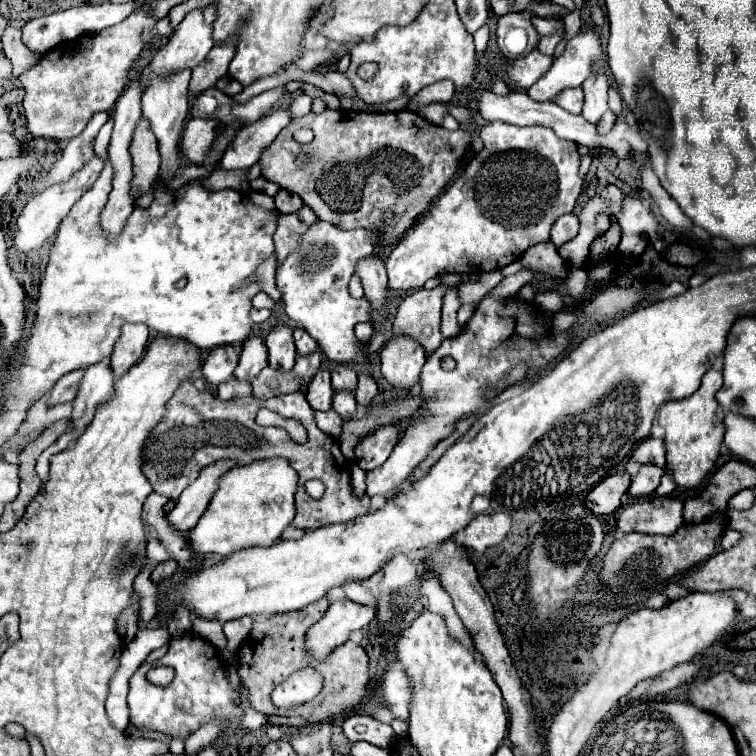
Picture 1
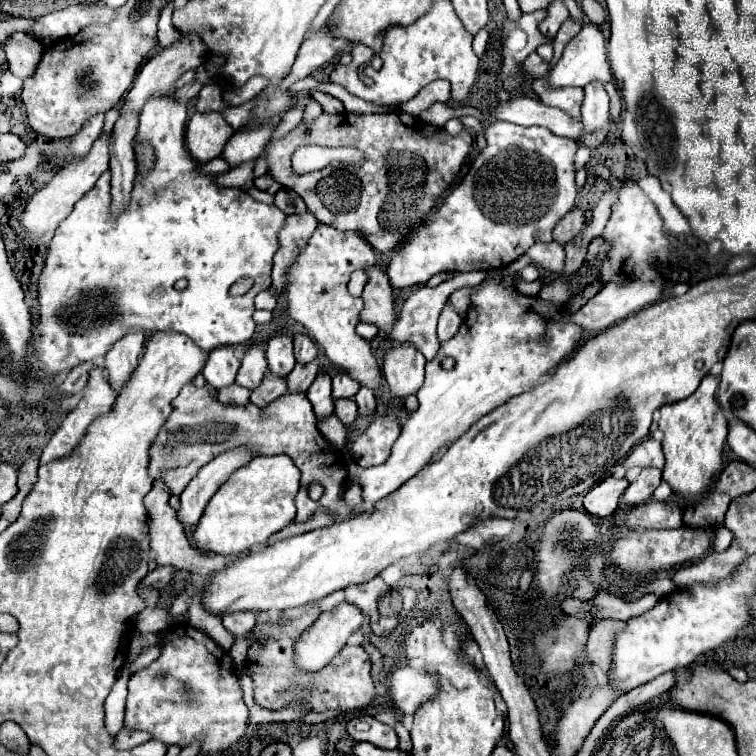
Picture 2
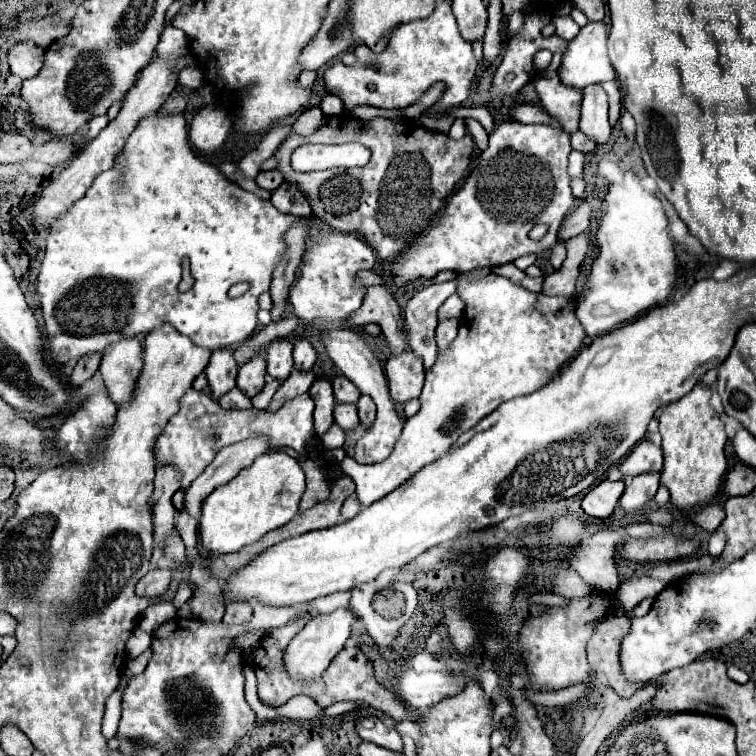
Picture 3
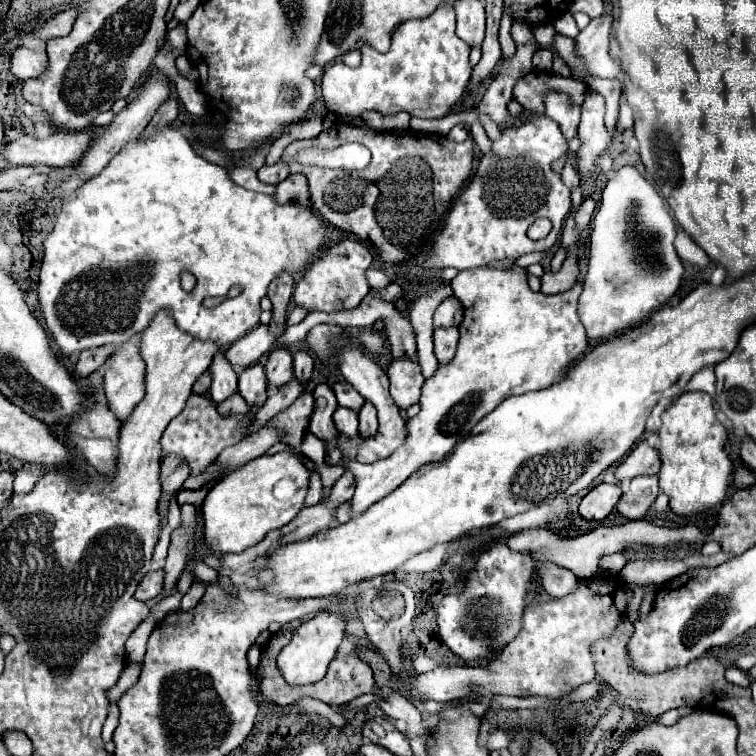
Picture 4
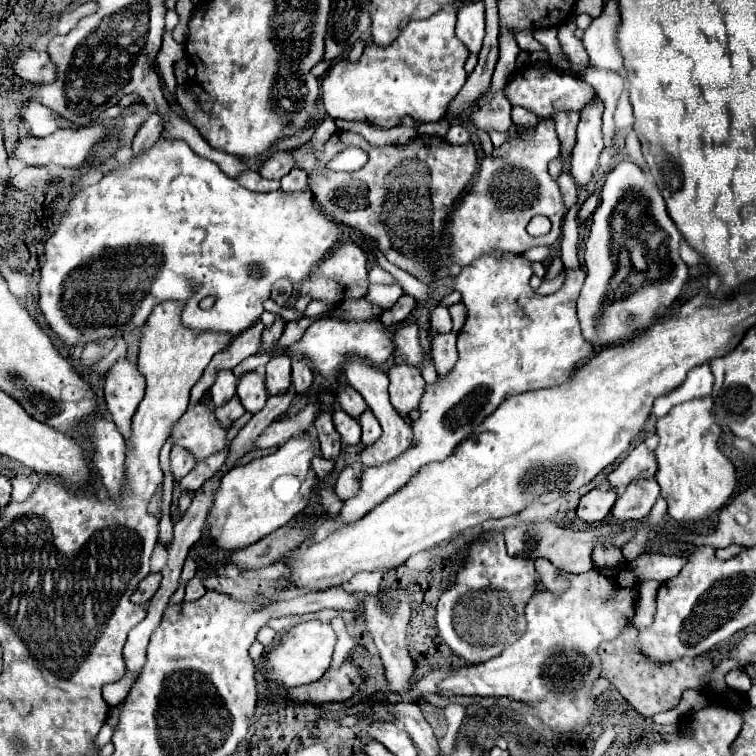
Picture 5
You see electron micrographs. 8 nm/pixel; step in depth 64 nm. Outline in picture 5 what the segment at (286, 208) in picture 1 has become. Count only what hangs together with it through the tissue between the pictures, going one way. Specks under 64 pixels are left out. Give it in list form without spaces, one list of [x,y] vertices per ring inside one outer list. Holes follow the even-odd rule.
[[[294,168],[288,176],[284,176],[284,180],[280,180],[280,184],[282,192],[304,192],[308,188],[308,178],[304,170]]]

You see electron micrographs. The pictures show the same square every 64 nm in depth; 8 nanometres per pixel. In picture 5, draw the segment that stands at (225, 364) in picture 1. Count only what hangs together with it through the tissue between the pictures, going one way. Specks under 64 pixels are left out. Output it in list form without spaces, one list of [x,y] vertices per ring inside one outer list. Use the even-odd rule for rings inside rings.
[[[220,370],[214,386],[210,388],[210,400],[214,402],[214,406],[226,404],[236,394],[236,384],[238,384],[238,378],[234,376],[232,370]]]

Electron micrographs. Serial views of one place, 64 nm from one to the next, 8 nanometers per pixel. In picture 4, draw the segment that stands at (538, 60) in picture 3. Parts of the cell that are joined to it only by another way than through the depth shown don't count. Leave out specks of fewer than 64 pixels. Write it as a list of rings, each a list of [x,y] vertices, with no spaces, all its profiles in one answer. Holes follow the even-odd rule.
[[[540,48],[534,56],[534,70],[536,72],[550,72],[552,68],[552,52],[548,52],[546,48]]]

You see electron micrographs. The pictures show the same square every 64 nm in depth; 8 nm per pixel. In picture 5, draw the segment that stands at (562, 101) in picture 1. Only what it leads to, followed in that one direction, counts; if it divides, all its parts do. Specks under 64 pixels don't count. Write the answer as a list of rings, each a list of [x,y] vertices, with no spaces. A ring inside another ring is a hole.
[[[554,112],[552,120],[556,122],[556,132],[562,142],[562,152],[570,154],[576,144],[576,126],[580,120],[578,112]]]

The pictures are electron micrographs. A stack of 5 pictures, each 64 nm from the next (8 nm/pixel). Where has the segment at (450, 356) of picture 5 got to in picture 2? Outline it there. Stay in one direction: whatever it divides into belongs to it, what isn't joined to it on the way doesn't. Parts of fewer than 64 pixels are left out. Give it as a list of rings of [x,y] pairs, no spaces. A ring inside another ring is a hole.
[[[446,304],[442,314],[440,314],[440,320],[438,320],[438,338],[440,338],[440,342],[450,340],[458,332],[460,324],[462,324],[462,318],[456,314],[456,310],[450,304]]]

